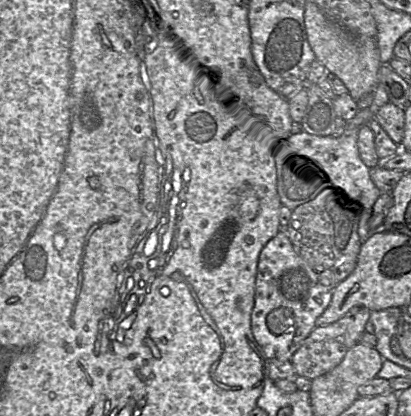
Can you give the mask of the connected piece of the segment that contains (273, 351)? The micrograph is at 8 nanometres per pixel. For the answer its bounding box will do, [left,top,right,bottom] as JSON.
[251,231,337,361]

